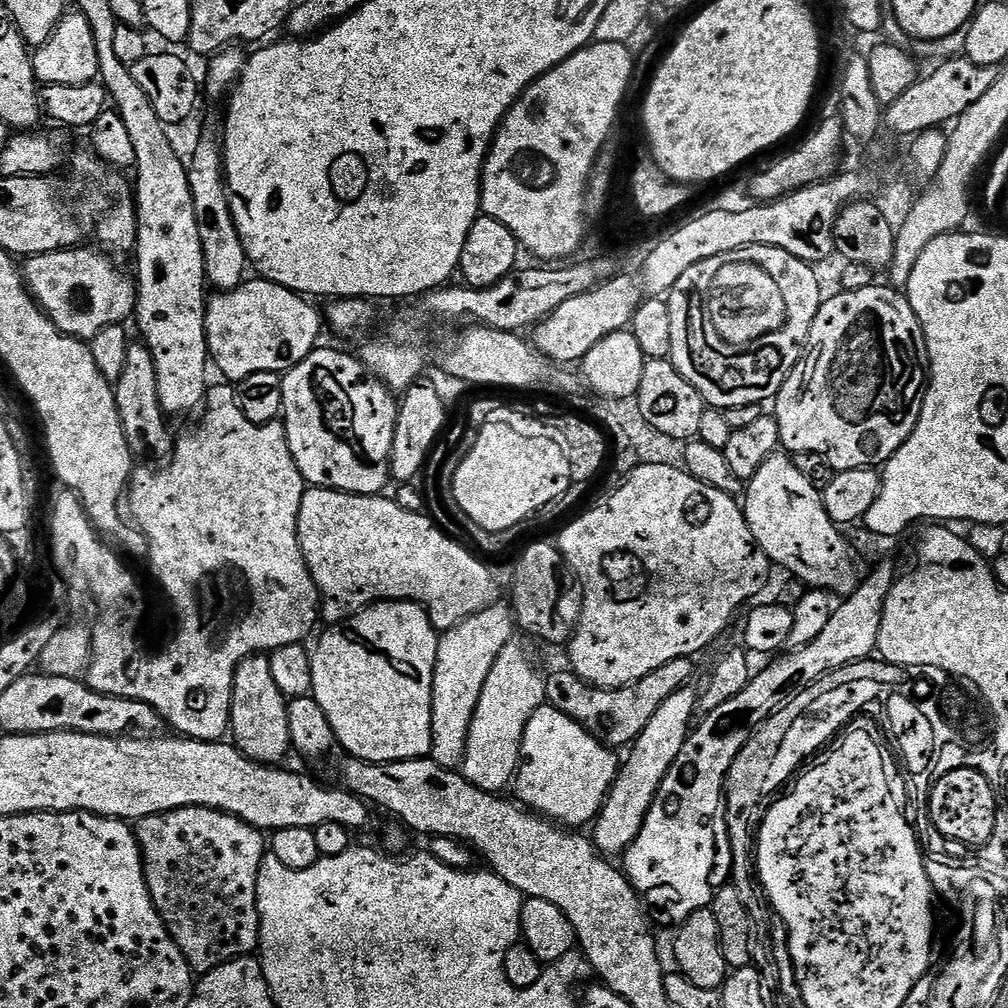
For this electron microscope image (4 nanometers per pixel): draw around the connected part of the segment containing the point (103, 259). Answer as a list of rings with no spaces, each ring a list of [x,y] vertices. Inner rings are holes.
[[[77,246],[62,252],[47,252],[27,257],[22,275],[32,299],[67,336],[91,342],[107,327],[123,325],[136,311],[136,285],[133,277],[116,269],[111,255],[91,252]],[[108,255],[108,256],[103,256]]]

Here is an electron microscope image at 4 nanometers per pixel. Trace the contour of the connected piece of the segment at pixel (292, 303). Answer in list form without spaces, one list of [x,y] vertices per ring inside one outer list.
[[[255,279],[233,292],[213,295],[204,310],[208,355],[215,371],[217,368],[228,382],[239,382],[259,372],[289,372],[318,347],[322,316],[316,313],[315,303],[281,284]]]

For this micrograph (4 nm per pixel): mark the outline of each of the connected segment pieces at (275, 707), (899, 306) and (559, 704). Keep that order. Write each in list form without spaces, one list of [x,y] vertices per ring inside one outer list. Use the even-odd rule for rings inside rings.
[[[257,655],[240,663],[232,687],[232,723],[230,736],[235,747],[249,760],[257,764],[276,766],[290,752],[290,722],[288,721],[289,701],[278,690],[274,677],[270,675],[268,656]],[[236,739],[236,740],[235,740]]]
[[[873,282],[870,286],[866,286],[866,290],[854,290],[853,292],[840,290],[837,293],[837,296],[832,296],[829,300],[827,297],[821,303],[808,335],[808,347],[802,357],[802,362],[797,364],[796,369],[788,375],[782,390],[774,398],[774,405],[776,404],[774,415],[778,422],[778,434],[780,435],[781,445],[789,453],[814,454],[820,457],[824,463],[829,464],[833,473],[849,472],[859,468],[879,469],[887,464],[890,457],[908,441],[914,426],[918,426],[918,418],[922,414],[924,389],[928,386],[928,343],[924,341],[922,326],[903,291],[891,286],[883,288],[880,282]]]
[[[674,658],[674,662],[666,662],[666,666],[658,666],[646,678],[638,682],[628,684],[624,688],[605,688],[603,690],[592,687],[585,680],[576,677],[575,672],[565,670],[556,672],[552,677],[545,679],[545,698],[547,707],[566,714],[578,726],[582,726],[605,748],[613,750],[627,749],[646,730],[646,722],[654,718],[658,706],[666,702],[672,694],[678,694],[678,690],[689,687],[693,683],[692,675],[696,668],[689,658]]]

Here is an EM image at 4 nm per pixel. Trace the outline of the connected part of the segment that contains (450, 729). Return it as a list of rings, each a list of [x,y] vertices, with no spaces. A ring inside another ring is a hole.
[[[497,602],[440,636],[432,691],[430,757],[439,768],[456,770],[461,767],[471,720],[475,716],[486,678],[489,677],[498,654],[502,653],[507,644],[513,643],[512,630],[514,631],[514,619],[511,607],[507,603]]]

